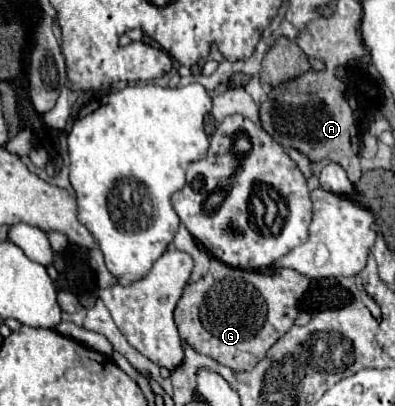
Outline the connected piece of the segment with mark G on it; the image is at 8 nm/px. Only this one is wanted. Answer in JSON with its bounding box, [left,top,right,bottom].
[175,259,309,371]

